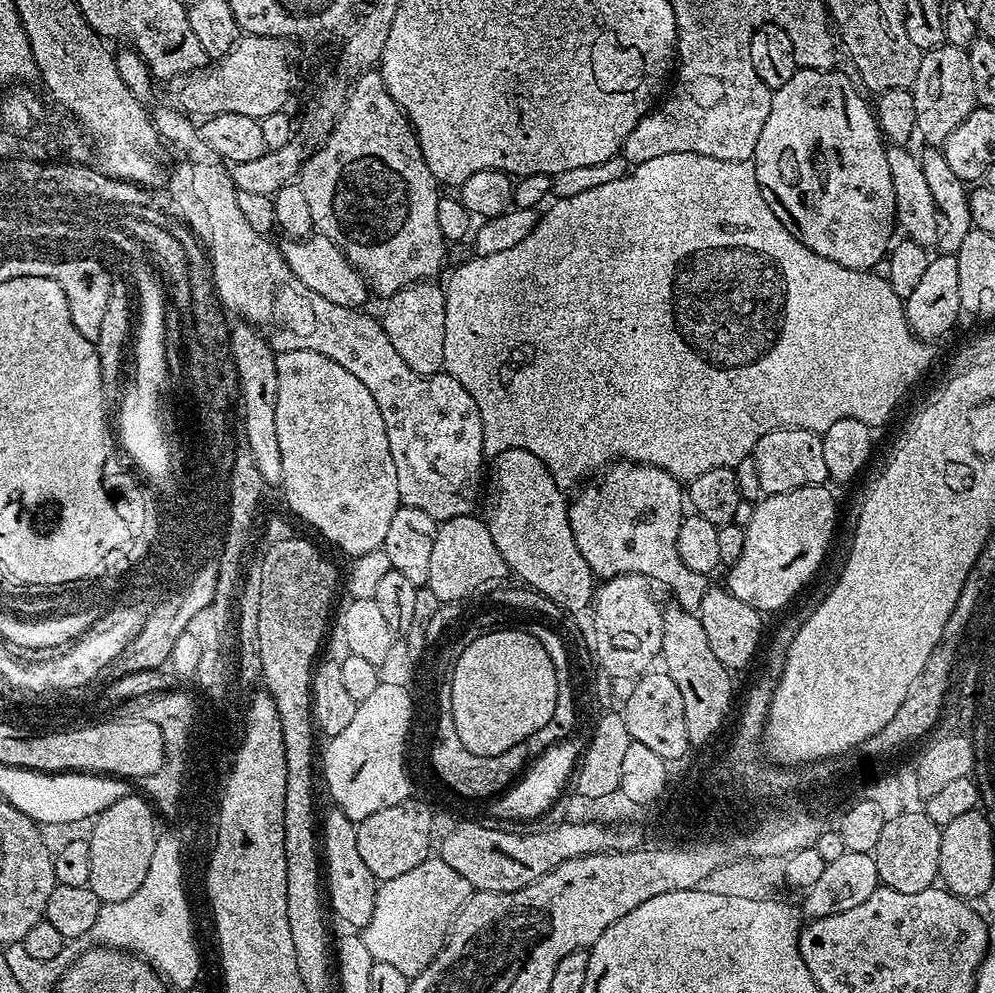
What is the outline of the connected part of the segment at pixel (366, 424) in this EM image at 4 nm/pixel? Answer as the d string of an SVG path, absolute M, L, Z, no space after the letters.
M290 350L276 356L277 404L274 421L277 426L278 450L282 450L282 489L288 508L305 520L324 540L341 548L348 558L383 549L386 532L395 512L402 506L398 494L398 475L386 438L382 410L370 390L342 370L338 362L310 350Z

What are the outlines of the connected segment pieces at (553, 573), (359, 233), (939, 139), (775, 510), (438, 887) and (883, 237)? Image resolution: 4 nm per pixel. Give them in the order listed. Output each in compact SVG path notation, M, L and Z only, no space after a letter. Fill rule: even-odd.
M511 448L500 452L495 457L494 464L496 464L494 494L490 500L486 523L495 546L504 558L505 565L511 571L513 569L525 585L547 596L561 609L575 612L589 607L594 595L594 577L586 566L577 543L574 542L573 532L569 526L567 503L562 498L564 494L560 486L542 460L525 448Z
M369 70L359 77L358 83L351 89L344 112L334 126L333 132L329 134L328 140L317 148L300 168L298 183L302 194L306 194L307 204L310 205L310 218L312 219L313 229L319 235L330 238L330 242L334 242L344 252L348 253L348 261L363 274L373 293L381 292L381 297L387 298L393 292L398 291L399 288L405 288L407 284L415 284L417 280L435 277L435 272L443 266L446 241L442 230L438 230L438 202L441 197L441 193L439 191L436 192L438 181L430 174L430 166L426 166L420 143L416 137L416 131L412 129L412 123L404 115L404 111L400 109L398 102L394 102L394 98L390 98L390 94L384 85L384 79L380 76L379 71Z
M943 43L939 48L929 48L921 55L918 66L918 78L912 83L914 114L916 115L916 132L924 135L923 143L928 146L942 146L954 129L977 108L974 74L970 70L970 58L963 47Z
M824 484L765 495L755 505L753 517L744 528L746 546L742 546L742 558L731 565L732 573L726 581L728 591L761 614L787 609L804 583L819 570L835 528L836 500Z
M429 858L406 874L383 881L376 889L370 922L362 929L366 950L370 950L373 961L390 962L390 966L402 970L402 974L415 976L440 951L457 912L473 891L470 882L466 882L458 870L446 866L439 858Z
M797 67L794 78L790 78L790 82L786 82L786 86L777 88L772 92L770 110L766 114L766 126L762 126L762 134L758 134L758 146L754 157L756 177L762 198L766 198L770 210L774 210L774 218L778 218L778 222L782 222L782 226L786 226L786 230L790 230L790 234L794 234L794 238L798 238L798 242L805 244L810 252L822 254L822 258L830 258L832 262L838 262L840 266L872 270L877 267L875 264L879 260L881 263L885 259L890 248L888 239L892 236L892 226L894 228L897 223L894 186L891 182L890 166L887 165L884 154L886 142L882 137L869 101L867 104L860 97L861 89L854 83L851 75L849 75L850 77L843 76L842 73L836 71Z

